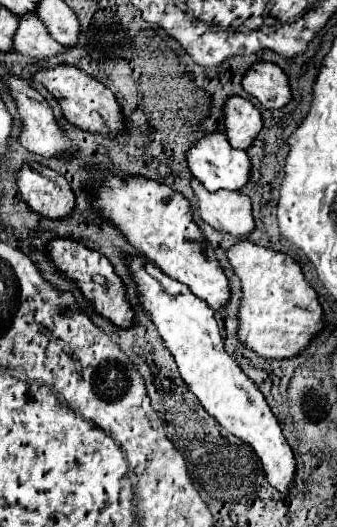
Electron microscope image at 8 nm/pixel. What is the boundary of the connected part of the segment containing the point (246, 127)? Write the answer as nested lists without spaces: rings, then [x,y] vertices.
[[[227,101],[225,109],[225,127],[227,139],[235,149],[249,149],[257,139],[259,131],[263,129],[263,119],[257,107],[251,101]]]

